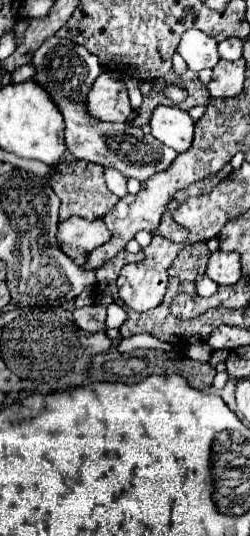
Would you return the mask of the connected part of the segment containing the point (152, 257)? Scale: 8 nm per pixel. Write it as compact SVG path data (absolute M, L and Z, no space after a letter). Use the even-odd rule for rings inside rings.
M153 236L151 244L147 248L143 248L143 254L145 254L143 262L123 266L123 272L117 278L119 298L135 312L147 312L147 310L157 308L159 302L163 300L163 294L165 294L165 288L167 288L167 268L183 246L185 244L175 244L175 242L171 242L163 236Z

